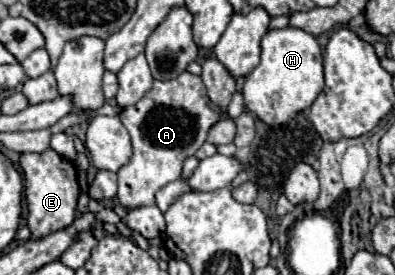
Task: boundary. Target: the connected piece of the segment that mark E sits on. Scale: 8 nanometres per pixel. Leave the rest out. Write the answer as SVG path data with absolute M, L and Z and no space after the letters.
M48 148L40 154L20 154L20 168L24 174L24 194L28 206L26 224L32 236L42 238L50 232L70 226L76 218L78 196L80 196L76 166L70 164L70 160L66 160L52 148Z

